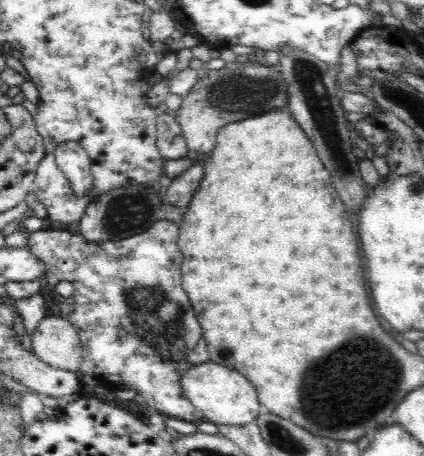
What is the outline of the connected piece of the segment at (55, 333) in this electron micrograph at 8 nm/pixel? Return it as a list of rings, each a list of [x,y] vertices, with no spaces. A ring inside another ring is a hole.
[[[45,316],[31,331],[33,354],[42,362],[78,373],[83,359],[83,346],[78,331],[60,316]]]

